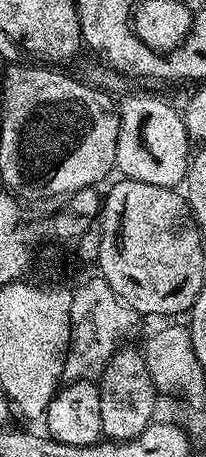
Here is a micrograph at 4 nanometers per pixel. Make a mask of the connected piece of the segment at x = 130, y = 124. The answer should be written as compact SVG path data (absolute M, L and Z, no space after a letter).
M128 96L119 101L120 129L116 147L116 168L121 177L138 182L150 182L150 186L179 189L184 183L184 175L190 159L190 141L186 134L184 117L164 100L156 96Z

